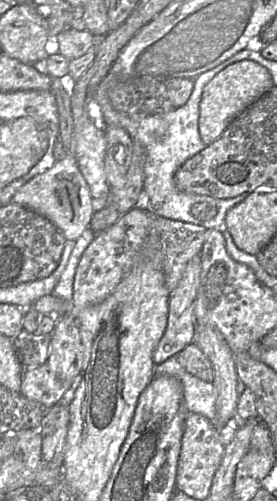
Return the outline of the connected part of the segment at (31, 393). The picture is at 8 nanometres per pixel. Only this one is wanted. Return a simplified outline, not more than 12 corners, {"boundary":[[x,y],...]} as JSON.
{"boundary":[[48,363],[28,368],[21,393],[51,408],[71,383]]}

